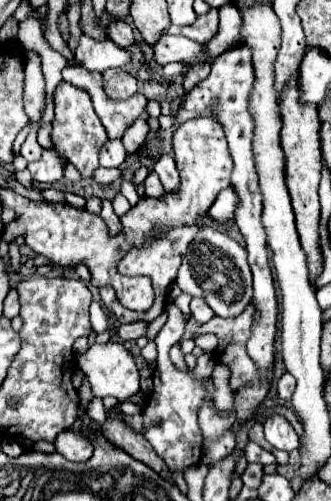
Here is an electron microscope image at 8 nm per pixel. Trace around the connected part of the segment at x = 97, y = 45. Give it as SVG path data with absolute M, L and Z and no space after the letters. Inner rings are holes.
M80 35L76 45L76 59L84 63L86 69L104 71L104 65L128 65L132 63L130 51L120 49L110 41L90 41L86 35Z

